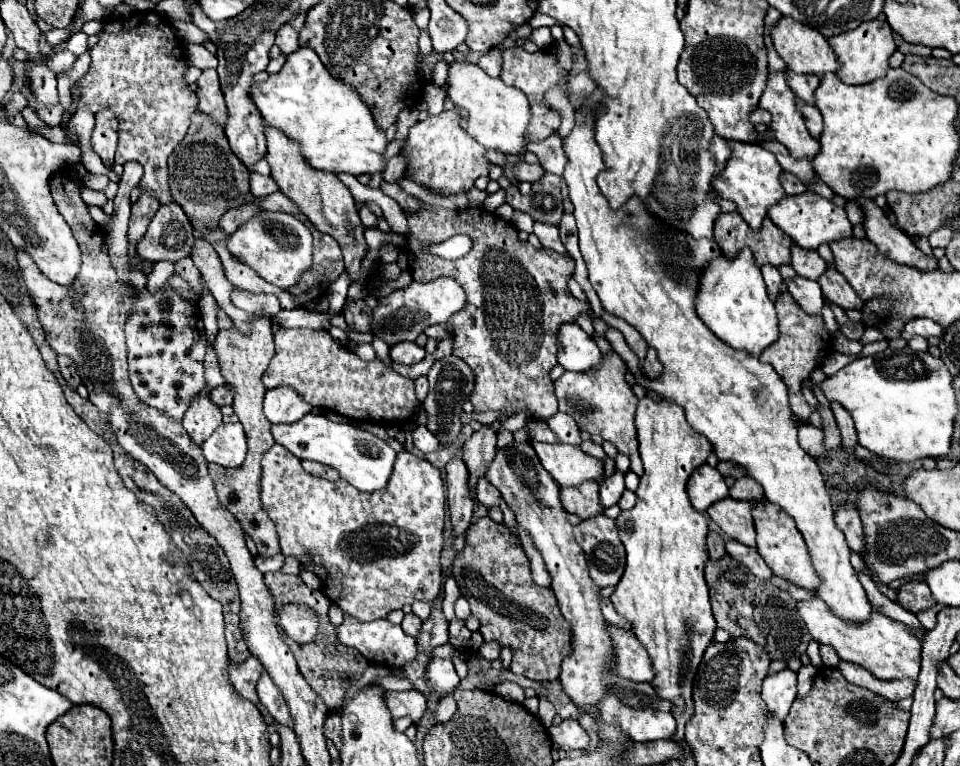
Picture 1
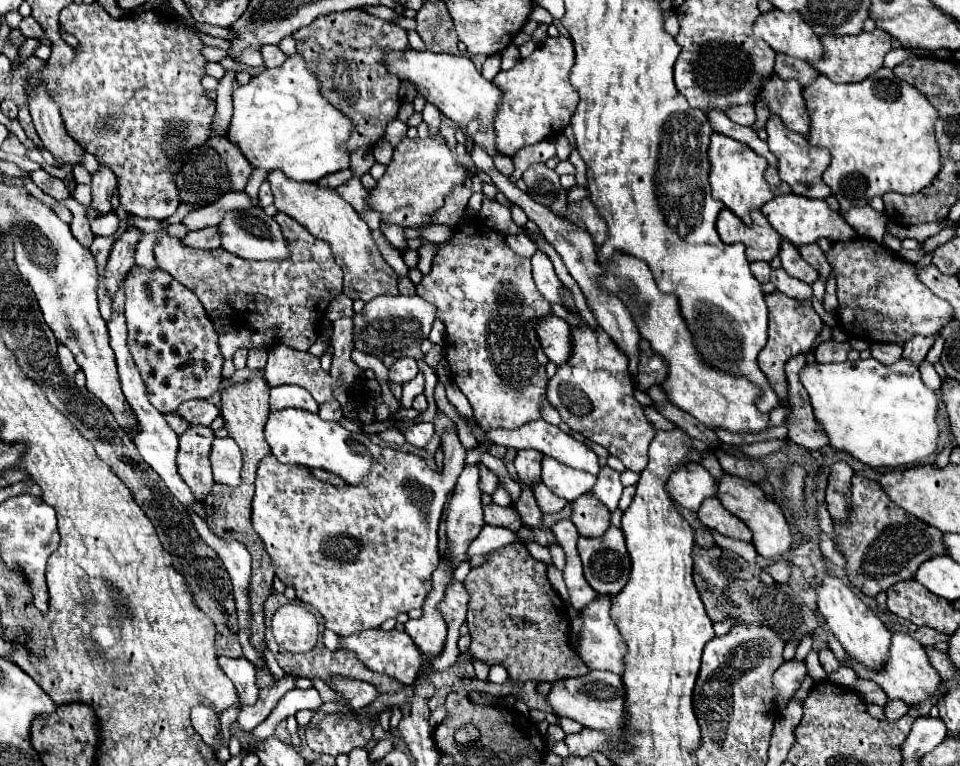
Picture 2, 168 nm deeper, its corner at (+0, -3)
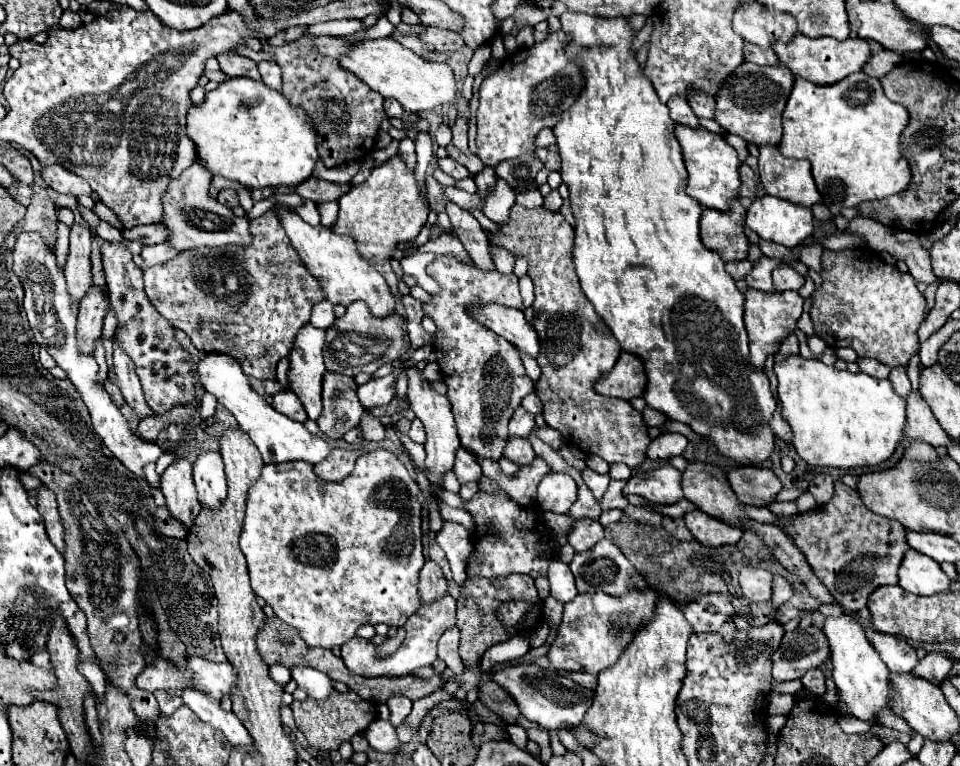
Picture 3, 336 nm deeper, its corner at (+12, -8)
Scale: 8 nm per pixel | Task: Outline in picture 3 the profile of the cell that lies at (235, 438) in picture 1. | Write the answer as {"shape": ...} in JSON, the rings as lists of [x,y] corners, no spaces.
{"shape":[[[206,452],[194,462],[194,486],[202,508],[218,510],[226,500],[224,464],[218,452]]]}

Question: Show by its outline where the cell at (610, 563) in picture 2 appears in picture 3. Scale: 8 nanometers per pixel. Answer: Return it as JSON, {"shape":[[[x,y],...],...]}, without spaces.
{"shape":[[[600,540],[592,550],[580,552],[574,556],[570,570],[576,578],[576,588],[578,592],[596,592],[602,590],[610,596],[622,596],[626,594],[630,588],[634,588],[642,576],[632,568],[632,564],[628,562],[628,558],[622,554],[622,550],[618,546],[614,546],[610,540]]]}

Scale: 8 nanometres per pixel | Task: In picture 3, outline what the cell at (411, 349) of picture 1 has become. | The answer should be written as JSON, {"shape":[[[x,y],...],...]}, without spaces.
{"shape":[[[386,376],[386,378],[376,378],[376,380],[370,380],[366,384],[362,384],[358,388],[358,398],[360,398],[360,404],[370,410],[370,408],[376,408],[376,406],[384,406],[388,404],[392,398],[394,398],[394,376]]]}

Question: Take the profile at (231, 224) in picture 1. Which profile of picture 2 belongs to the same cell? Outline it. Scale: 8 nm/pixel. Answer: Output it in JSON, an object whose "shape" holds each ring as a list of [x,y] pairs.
{"shape":[[[204,227],[204,229],[198,229],[198,231],[190,231],[184,239],[182,239],[186,245],[190,247],[198,247],[198,249],[218,249],[222,245],[220,241],[220,231],[218,227]]]}

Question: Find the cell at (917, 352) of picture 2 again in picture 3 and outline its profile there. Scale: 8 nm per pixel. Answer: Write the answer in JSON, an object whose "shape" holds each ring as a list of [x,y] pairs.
{"shape":[[[894,368],[890,372],[890,378],[888,380],[892,382],[894,392],[898,392],[898,396],[902,396],[906,400],[908,394],[910,394],[910,380],[906,376],[906,368]]]}

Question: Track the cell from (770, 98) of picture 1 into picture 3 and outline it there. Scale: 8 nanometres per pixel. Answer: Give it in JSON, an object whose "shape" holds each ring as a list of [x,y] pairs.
{"shape":[[[762,146],[758,168],[760,180],[770,196],[778,196],[806,208],[822,202],[808,160],[788,160],[776,150],[776,146]]]}

